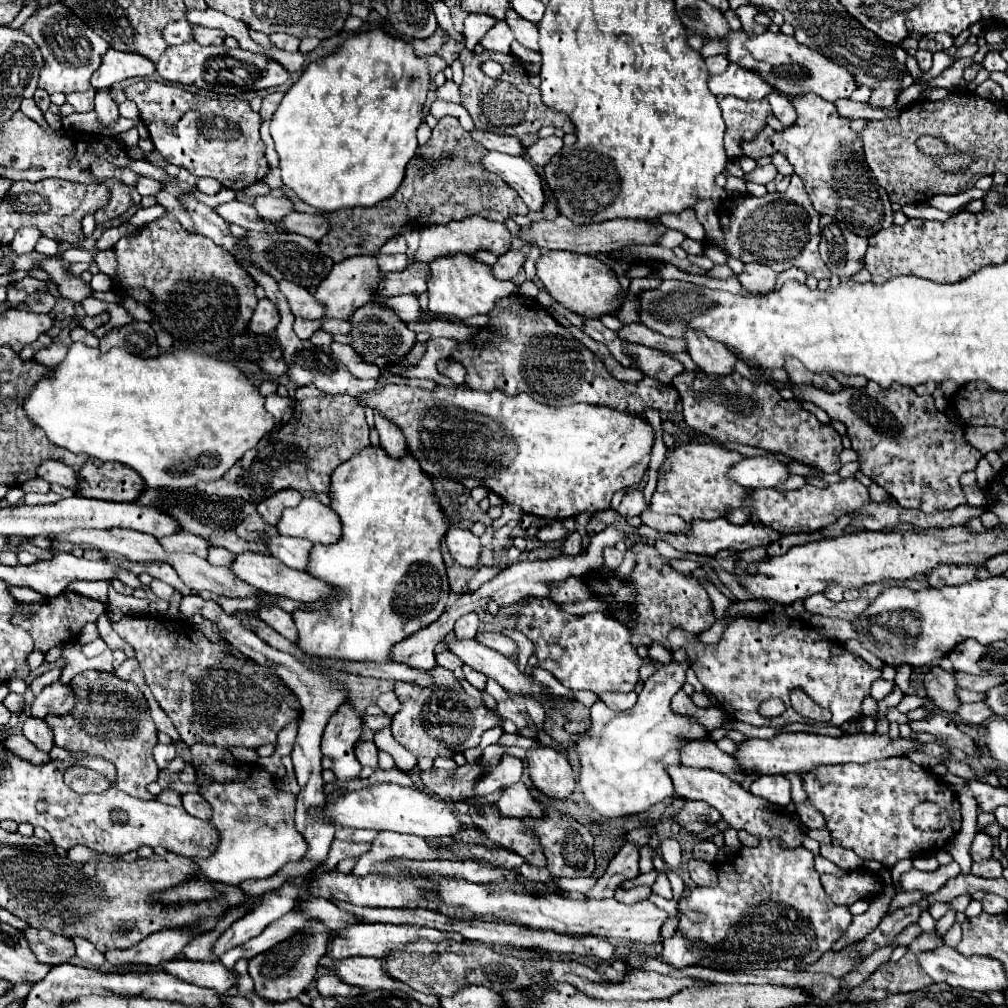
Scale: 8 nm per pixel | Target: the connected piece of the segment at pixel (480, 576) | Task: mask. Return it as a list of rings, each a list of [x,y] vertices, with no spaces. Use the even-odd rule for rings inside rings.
[[[498,557],[494,558],[494,566],[487,567],[482,566],[476,574],[472,577],[472,579],[468,583],[468,592],[472,593],[473,591],[476,591],[483,583],[490,581],[495,576],[498,575],[498,573],[501,571],[499,568],[499,561],[500,559]]]

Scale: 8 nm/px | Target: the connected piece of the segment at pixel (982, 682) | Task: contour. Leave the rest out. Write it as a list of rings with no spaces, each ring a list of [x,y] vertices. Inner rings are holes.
[[[957,673],[955,681],[961,689],[969,691],[987,691],[991,687],[997,687],[1003,683],[1003,677],[997,675],[967,675],[967,673]]]

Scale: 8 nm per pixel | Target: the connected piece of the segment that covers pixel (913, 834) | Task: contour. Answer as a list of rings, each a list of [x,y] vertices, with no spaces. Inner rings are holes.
[[[891,757],[867,765],[825,765],[803,773],[801,779],[811,805],[823,813],[831,837],[853,849],[861,859],[875,859],[885,867],[893,867],[901,859],[913,859],[923,851],[945,847],[953,831],[957,833],[961,827],[957,793],[909,757]],[[921,799],[941,805],[943,813],[949,815],[943,829],[921,831],[911,823],[911,811]]]

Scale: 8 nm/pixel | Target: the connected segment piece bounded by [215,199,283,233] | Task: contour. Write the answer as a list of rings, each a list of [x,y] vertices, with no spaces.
[[[233,199],[231,203],[219,205],[215,207],[215,211],[229,223],[237,223],[249,231],[265,231],[265,233],[283,233],[277,221],[263,221],[263,217],[259,217],[259,213],[255,213],[253,205],[241,203],[237,199]]]

